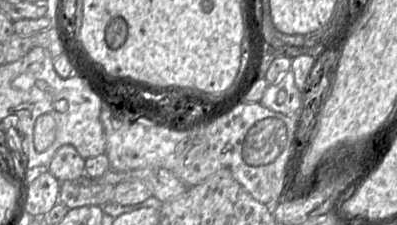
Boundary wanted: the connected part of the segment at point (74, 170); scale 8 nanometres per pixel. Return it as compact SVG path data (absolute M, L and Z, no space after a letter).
M61 146L47 166L47 170L60 182L78 181L85 175L85 159L74 146Z

